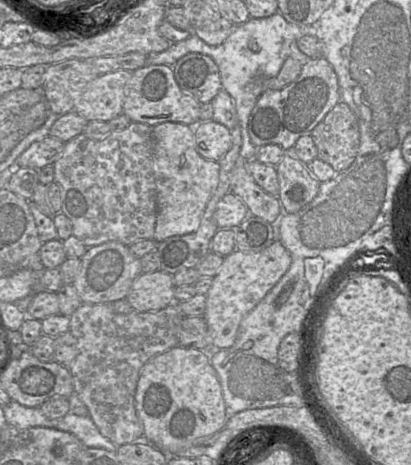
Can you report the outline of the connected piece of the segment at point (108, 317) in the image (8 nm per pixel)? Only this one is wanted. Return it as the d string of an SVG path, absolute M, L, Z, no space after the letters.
M82 303L70 316L69 332L77 339L77 355L68 367L74 392L88 408L100 433L117 446L144 440L143 426L135 408L139 374L151 358L178 346L178 326L183 317L176 303L155 312L132 310L127 314L114 312L111 303Z

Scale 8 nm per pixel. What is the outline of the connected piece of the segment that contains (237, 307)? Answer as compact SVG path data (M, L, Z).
M280 241L260 252L233 251L224 258L206 295L204 319L209 331L209 349L231 347L242 319L277 284L291 265L291 256Z

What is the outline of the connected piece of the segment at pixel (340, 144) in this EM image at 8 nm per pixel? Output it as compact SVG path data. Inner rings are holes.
M339 102L311 131L320 159L340 173L347 170L359 152L358 119L350 107Z

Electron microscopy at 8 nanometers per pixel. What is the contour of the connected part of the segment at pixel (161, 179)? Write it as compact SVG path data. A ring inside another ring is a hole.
M167 122L153 127L154 155L153 172L157 188L157 219L153 240L157 243L163 240L186 235L197 231L207 203L219 183L219 161L204 159L195 148L194 127Z

